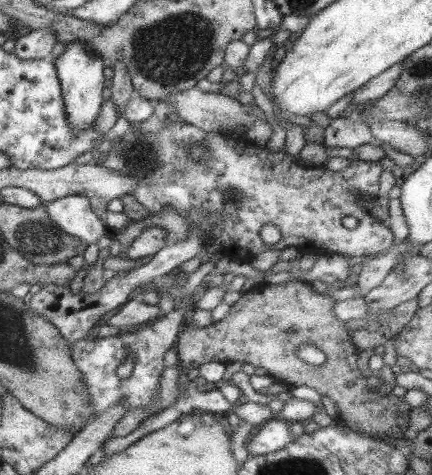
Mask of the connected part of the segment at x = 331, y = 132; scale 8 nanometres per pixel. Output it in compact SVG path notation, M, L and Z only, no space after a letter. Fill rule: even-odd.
M337 117L323 129L323 144L331 148L350 148L374 142L369 127L363 121Z

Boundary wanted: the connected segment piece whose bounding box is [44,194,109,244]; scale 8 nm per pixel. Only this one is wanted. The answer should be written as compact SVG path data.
M81 194L67 195L44 203L47 216L65 234L80 238L87 244L109 234L107 226L90 208L89 201Z

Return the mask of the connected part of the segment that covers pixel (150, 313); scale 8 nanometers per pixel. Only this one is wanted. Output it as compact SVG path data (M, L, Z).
M132 296L120 307L113 316L111 316L106 324L121 328L123 326L131 325L135 329L136 327L142 327L147 324L156 322L161 318L158 306L148 306L138 296Z

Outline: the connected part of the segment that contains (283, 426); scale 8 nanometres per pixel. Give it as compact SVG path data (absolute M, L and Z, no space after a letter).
M271 418L258 431L252 431L243 444L243 449L250 457L277 452L291 444L295 438L289 431L285 420Z

